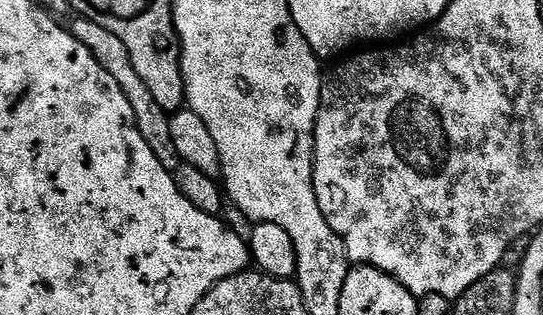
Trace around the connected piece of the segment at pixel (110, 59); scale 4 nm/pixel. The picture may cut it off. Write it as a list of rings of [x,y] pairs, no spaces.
[[[79,16],[73,17],[73,19],[73,22],[70,23],[73,36],[82,44],[86,44],[86,48],[90,50],[94,60],[98,60],[98,64],[102,64],[102,68],[106,68],[106,72],[110,72],[110,76],[114,76],[114,80],[118,84],[118,88],[122,88],[126,100],[130,100],[130,108],[134,108],[136,127],[138,132],[142,132],[142,140],[146,140],[146,144],[150,144],[150,152],[154,152],[154,156],[158,156],[162,168],[173,172],[177,170],[182,163],[178,156],[178,148],[174,148],[174,140],[170,136],[170,116],[162,108],[158,108],[158,100],[154,100],[154,92],[150,92],[150,88],[146,88],[146,83],[142,80],[142,76],[138,76],[134,64],[130,64],[130,52],[126,52],[126,44],[122,44],[122,40],[118,40],[118,36],[114,36],[114,32],[102,28],[102,24],[94,24],[94,20]]]

